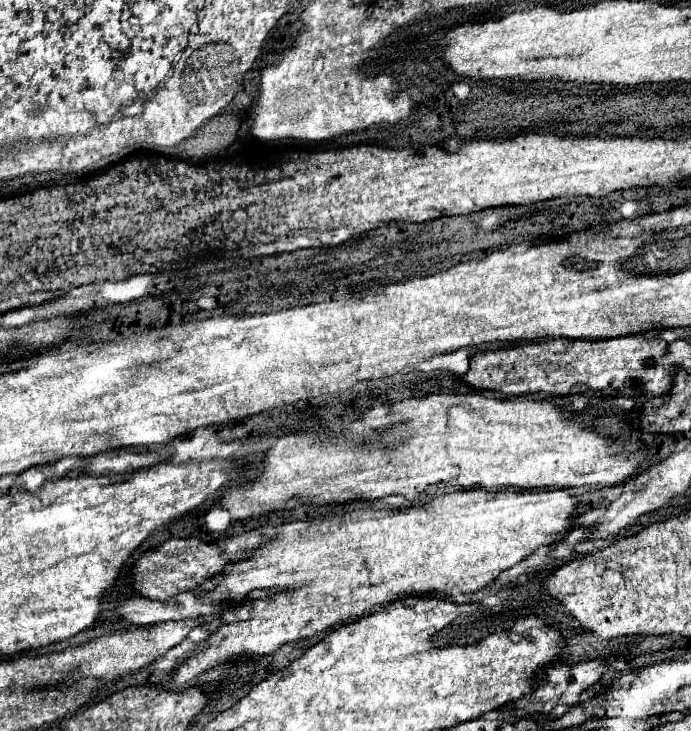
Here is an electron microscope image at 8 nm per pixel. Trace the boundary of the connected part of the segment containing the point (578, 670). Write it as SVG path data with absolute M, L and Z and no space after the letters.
M595 658L589 662L579 662L577 666L571 666L571 670L575 670L573 672L575 682L583 682L583 686L579 686L579 690L587 690L593 684L597 684L605 676L607 668L609 668L609 664L605 658Z

